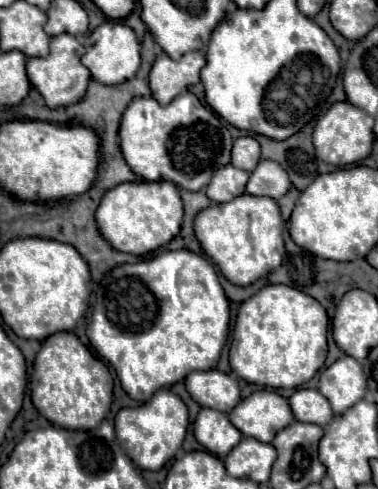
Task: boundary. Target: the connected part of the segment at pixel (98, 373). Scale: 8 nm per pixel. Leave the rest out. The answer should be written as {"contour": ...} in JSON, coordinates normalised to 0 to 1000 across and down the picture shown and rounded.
{"contour":[[[143,681],[116,701],[85,759],[85,824],[106,849],[164,877],[238,881],[265,869],[296,820],[296,771],[196,681]]]}

